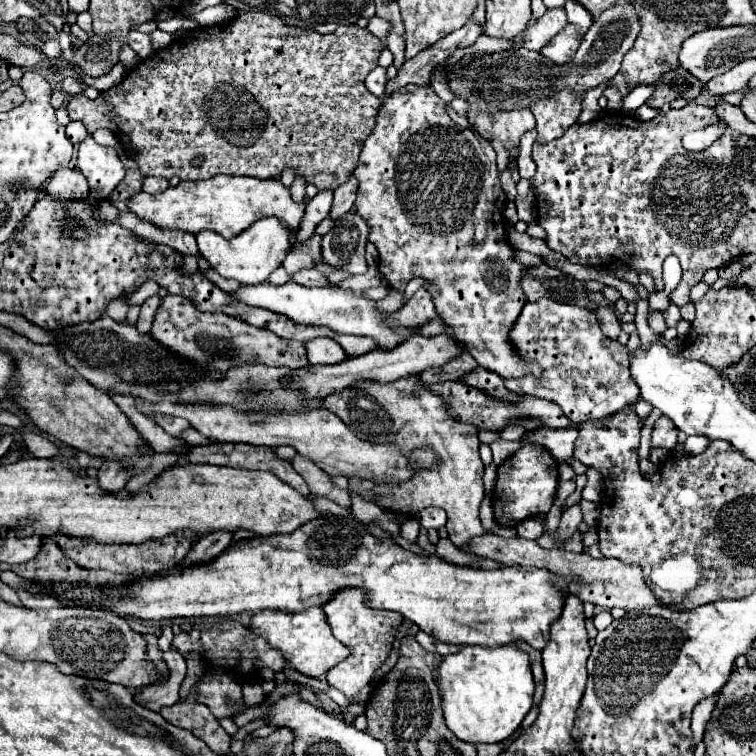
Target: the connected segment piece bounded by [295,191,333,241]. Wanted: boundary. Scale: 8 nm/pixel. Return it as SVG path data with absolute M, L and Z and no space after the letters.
M319 191L315 195L315 199L307 201L305 217L301 219L301 225L299 225L297 233L295 233L297 241L307 241L309 237L313 237L315 227L329 215L331 201L333 201L333 193L331 191Z

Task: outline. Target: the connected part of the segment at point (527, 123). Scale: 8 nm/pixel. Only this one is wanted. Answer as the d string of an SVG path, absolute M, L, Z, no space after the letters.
M467 101L467 119L481 137L489 141L493 137L499 137L507 151L513 149L511 143L519 143L525 131L531 131L535 127L535 117L529 109L501 109L501 113L485 113L477 101Z

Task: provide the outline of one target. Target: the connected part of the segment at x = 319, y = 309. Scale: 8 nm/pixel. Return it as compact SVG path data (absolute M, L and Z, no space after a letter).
M267 281L255 287L241 287L237 293L233 293L239 301L243 301L245 305L251 307L261 307L261 309L269 309L273 313L281 313L289 319L293 319L295 323L305 323L305 325L325 325L337 333L349 333L349 335L365 335L371 337L375 341L379 341L381 349L393 349L397 347L401 341L409 339L411 335L425 335L425 337L433 337L433 335L451 335L453 333L445 327L445 323L435 317L431 323L419 327L419 329L391 329L385 325L385 313L379 313L375 309L375 301L365 299L361 293L353 293L353 291L343 291L343 289L333 289L333 287L303 287L297 285L293 281L275 287L269 285Z

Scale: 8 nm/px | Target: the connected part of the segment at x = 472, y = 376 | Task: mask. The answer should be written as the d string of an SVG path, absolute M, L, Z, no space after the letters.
M481 365L475 371L467 373L463 377L463 381L469 383L469 387L483 389L483 393L493 393L493 397L505 397L505 401L513 401L513 397L517 397L517 395L513 395L511 391L505 389L503 379L497 377L497 373L485 371L485 369L481 369Z

